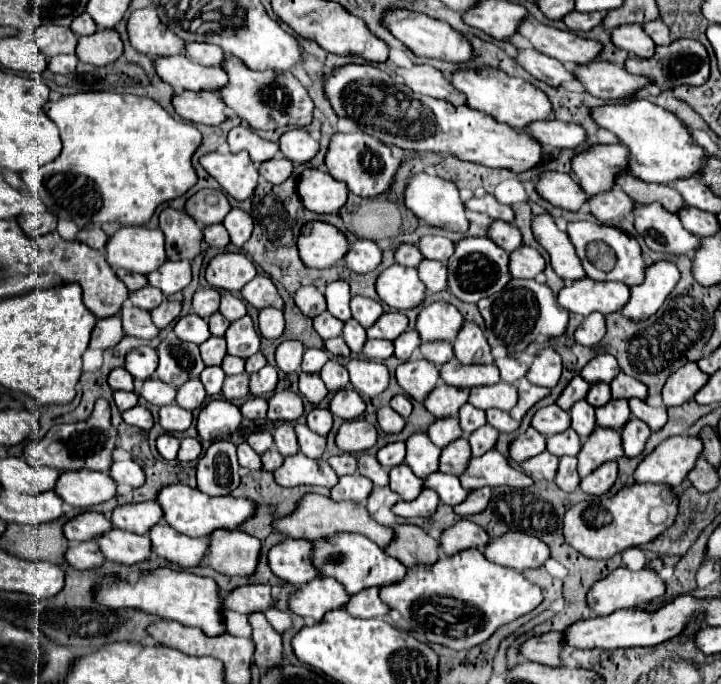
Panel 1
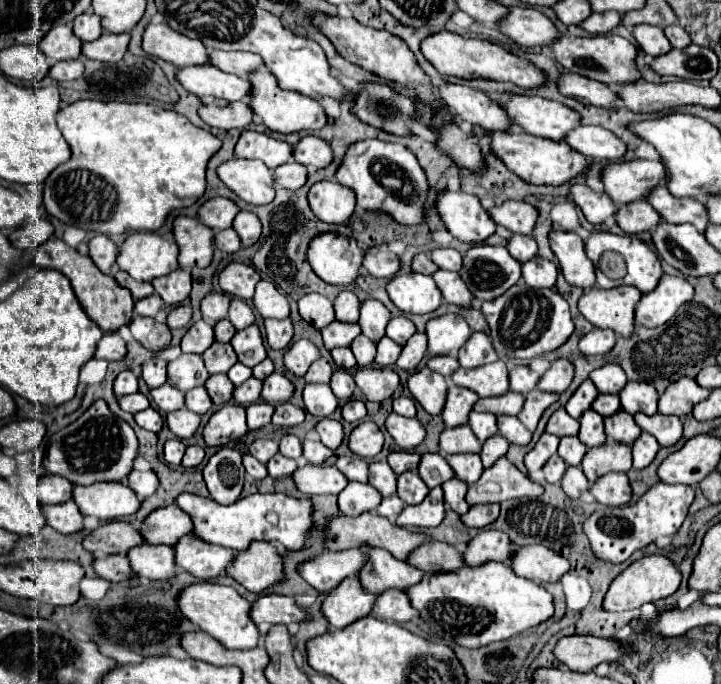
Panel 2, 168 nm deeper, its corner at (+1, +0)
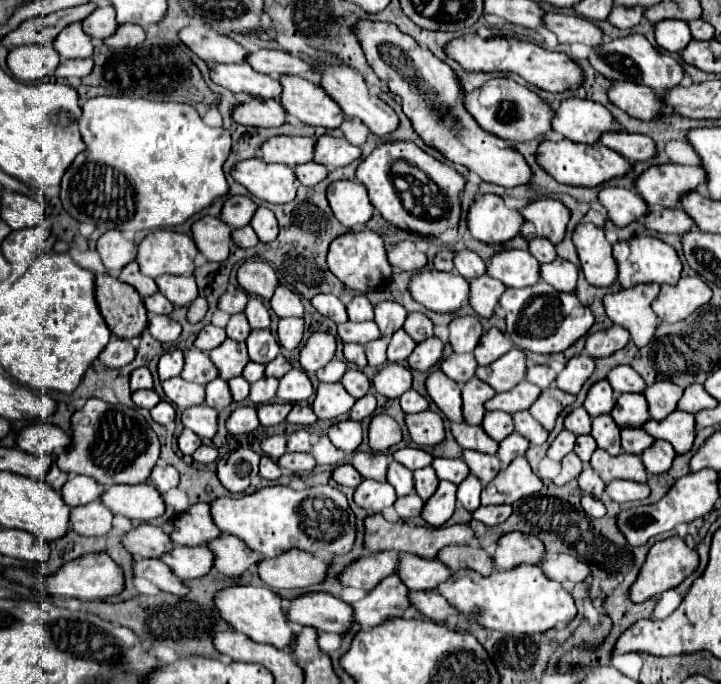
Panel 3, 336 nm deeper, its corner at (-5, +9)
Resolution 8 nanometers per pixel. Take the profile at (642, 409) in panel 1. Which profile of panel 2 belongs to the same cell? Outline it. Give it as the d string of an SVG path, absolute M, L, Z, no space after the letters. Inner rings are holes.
M634 416L634 422L648 434L652 434L660 446L674 446L682 438L682 422L676 416Z

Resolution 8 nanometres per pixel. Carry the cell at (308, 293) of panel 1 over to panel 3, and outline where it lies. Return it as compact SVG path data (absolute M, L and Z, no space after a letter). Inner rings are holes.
M318 293L318 295L312 299L312 305L314 305L314 309L316 309L320 315L332 319L334 323L344 323L344 321L348 321L344 303L342 303L338 297L330 295L330 293Z

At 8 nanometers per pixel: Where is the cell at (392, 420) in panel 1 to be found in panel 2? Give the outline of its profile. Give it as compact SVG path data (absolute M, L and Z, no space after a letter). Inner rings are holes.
M390 414L386 420L386 430L396 440L396 444L404 450L412 450L418 444L422 444L426 436L426 428L418 418L406 418L400 414Z

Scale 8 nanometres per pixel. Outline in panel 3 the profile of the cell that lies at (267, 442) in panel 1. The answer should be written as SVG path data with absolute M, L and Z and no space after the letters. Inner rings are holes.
M282 435L264 437L264 439L260 441L260 449L262 449L268 457L278 459L278 457L282 457L282 455L286 453L286 437L282 437Z

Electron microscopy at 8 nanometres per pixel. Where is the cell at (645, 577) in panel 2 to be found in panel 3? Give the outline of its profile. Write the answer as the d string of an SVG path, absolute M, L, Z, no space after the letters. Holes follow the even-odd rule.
M668 537L658 543L654 543L646 555L646 563L642 565L642 571L638 573L638 579L630 587L630 599L634 603L642 603L654 595L660 595L662 591L674 589L680 585L694 569L698 567L698 553L686 545L682 537Z

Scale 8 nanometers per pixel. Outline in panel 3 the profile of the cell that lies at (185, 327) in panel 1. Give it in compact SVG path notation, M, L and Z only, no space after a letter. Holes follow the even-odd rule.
M206 325L200 329L196 341L194 341L194 347L208 353L212 351L214 347L218 347L222 341L226 339L226 331L220 329L220 327L214 327L214 325Z

